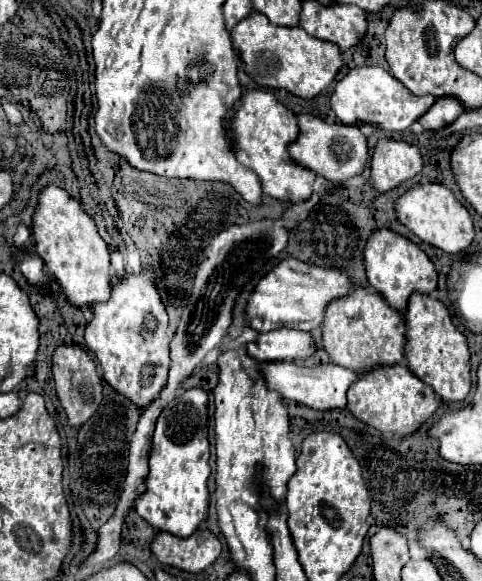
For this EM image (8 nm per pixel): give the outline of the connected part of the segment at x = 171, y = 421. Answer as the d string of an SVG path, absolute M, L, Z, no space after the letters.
M191 388L169 402L157 420L149 458L149 474L145 478L145 492L135 498L137 514L157 530L165 530L181 538L191 536L199 522L207 518L209 474L207 392L203 388Z

